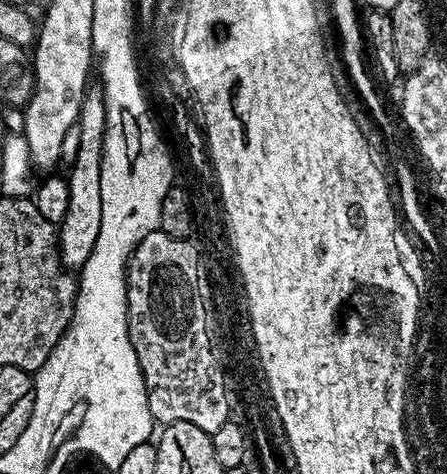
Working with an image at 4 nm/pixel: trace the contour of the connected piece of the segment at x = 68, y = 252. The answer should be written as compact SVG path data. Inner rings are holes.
M93 84L86 89L83 104L79 108L76 126L79 128L79 149L75 160L68 163L67 210L59 223L59 253L61 265L70 271L80 271L87 264L87 256L91 256L91 248L95 248L95 240L99 240L99 228L103 224L103 144L107 128L107 108L105 94L100 85Z

